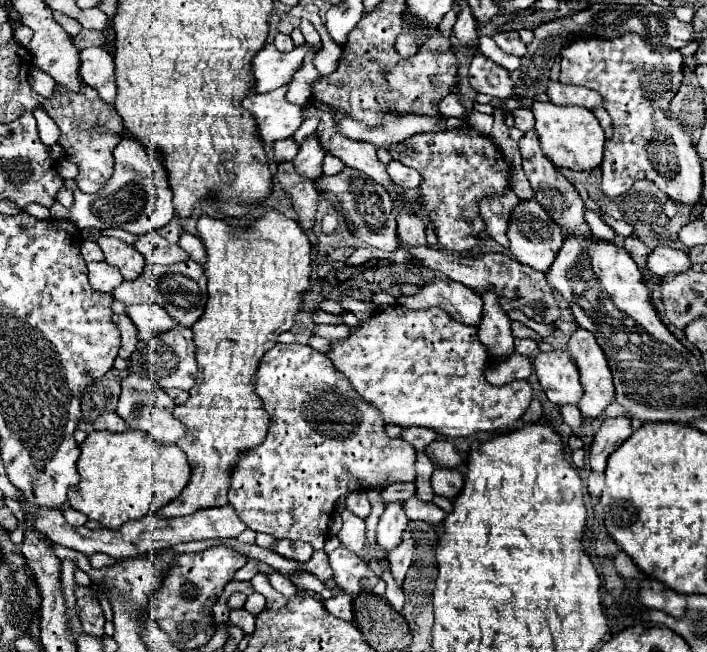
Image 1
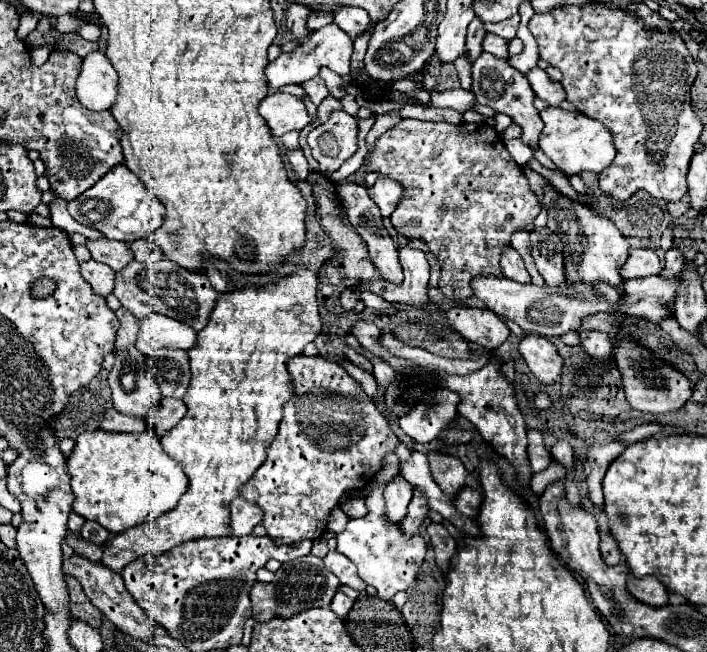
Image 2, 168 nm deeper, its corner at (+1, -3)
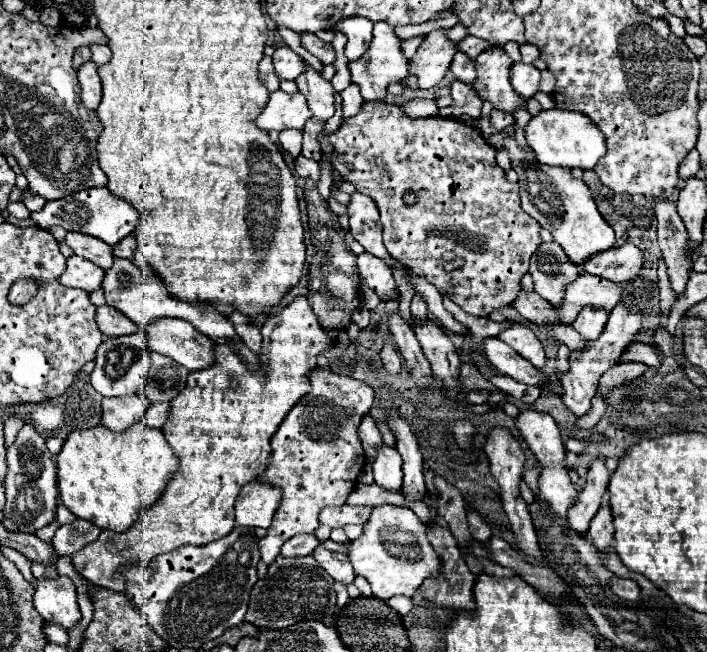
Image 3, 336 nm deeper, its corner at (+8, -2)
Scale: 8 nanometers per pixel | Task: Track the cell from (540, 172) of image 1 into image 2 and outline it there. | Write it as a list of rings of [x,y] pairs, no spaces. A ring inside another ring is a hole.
[[[483,52],[475,62],[473,62],[473,94],[477,98],[479,104],[491,106],[495,112],[503,112],[507,114],[515,124],[519,124],[523,128],[523,136],[521,140],[531,146],[537,148],[537,138],[539,132],[543,128],[543,120],[537,112],[537,108],[533,106],[535,100],[535,92],[531,90],[525,74],[521,74],[519,70],[515,70],[507,58],[495,58],[487,52]]]

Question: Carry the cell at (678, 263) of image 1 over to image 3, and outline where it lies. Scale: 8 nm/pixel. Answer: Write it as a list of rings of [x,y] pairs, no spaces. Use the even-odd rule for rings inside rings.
[[[624,243],[622,247],[612,247],[588,259],[588,263],[584,263],[584,271],[606,277],[610,281],[628,283],[640,275],[642,263],[644,263],[644,253],[636,245]]]

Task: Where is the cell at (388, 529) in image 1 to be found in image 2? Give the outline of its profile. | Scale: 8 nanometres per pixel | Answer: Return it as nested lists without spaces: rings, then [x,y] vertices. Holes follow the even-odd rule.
[[[401,474],[391,478],[385,488],[385,506],[387,506],[387,518],[391,524],[397,524],[405,518],[407,506],[411,502],[411,492],[413,488],[403,480]]]

